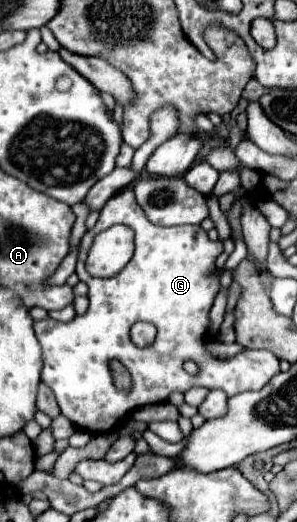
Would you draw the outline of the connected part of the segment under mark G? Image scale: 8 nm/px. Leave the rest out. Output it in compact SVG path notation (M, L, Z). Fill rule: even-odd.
M130 188L120 190L116 196L112 196L106 206L100 212L100 218L92 230L88 230L80 242L80 254L78 254L78 268L76 274L80 280L84 280L90 288L88 298L90 306L86 314L76 316L70 322L52 322L52 318L34 322L34 332L38 342L44 350L44 370L42 370L42 382L54 392L62 414L76 424L80 430L92 432L92 434L106 434L116 432L122 426L122 418L126 418L134 408L142 408L146 404L158 404L166 402L172 392L188 392L192 386L204 386L204 388L220 388L228 396L236 396L240 392L248 390L260 390L268 380L280 372L280 360L268 352L268 350L246 350L232 358L214 358L206 350L204 336L210 326L210 308L214 304L216 294L220 292L220 276L216 274L216 258L222 254L222 241L212 241L208 234L200 226L156 226L148 222L144 210L136 206L136 198ZM114 224L126 224L136 232L136 250L128 266L124 266L116 276L112 278L92 278L86 272L86 256L88 248L92 246L92 240L98 232L114 226ZM138 320L152 322L158 330L156 340L148 348L136 348L130 342L130 326ZM118 360L132 378L132 390L118 390L114 386L110 362ZM184 360L196 360L200 366L200 374L190 376L182 364Z

